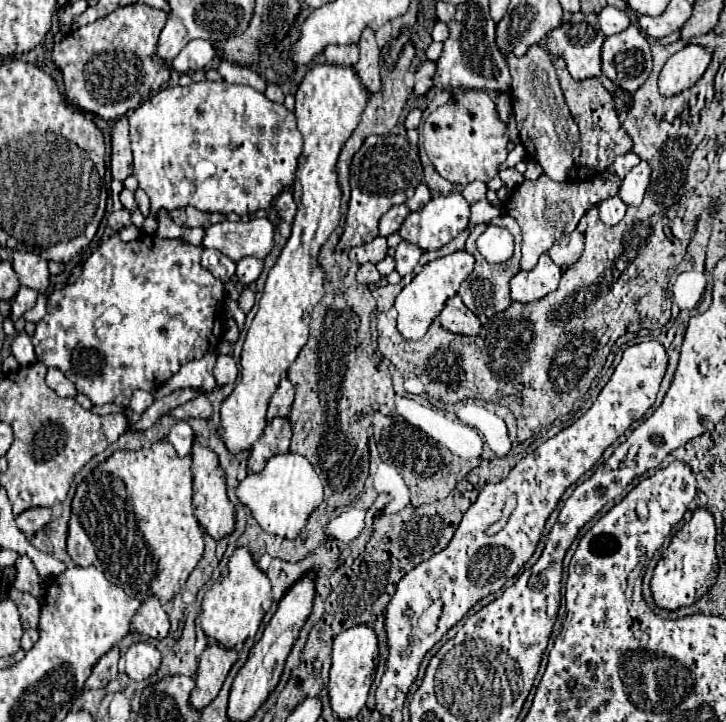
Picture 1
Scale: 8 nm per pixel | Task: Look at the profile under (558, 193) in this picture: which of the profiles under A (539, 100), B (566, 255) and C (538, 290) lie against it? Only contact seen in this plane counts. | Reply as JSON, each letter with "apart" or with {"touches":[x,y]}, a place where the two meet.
{"A":{"touches":[553,179]},"B":{"touches":[559,237]},"C":{"touches":[536,264]}}

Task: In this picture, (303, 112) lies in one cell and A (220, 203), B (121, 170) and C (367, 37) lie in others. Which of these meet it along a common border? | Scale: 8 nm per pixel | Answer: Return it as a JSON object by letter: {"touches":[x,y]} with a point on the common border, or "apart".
{"A":{"touches":[301,149]},"B":"apart","C":{"touches":[360,82]}}

